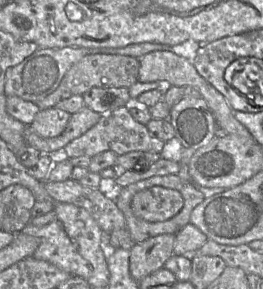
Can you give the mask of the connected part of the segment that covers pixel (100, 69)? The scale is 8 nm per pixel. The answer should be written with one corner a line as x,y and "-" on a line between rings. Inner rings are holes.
89,54
73,64
65,73
57,89
43,100
37,102
40,110
54,107
59,101
73,95
83,95
93,87
131,87
138,82
140,60
133,56
120,54

